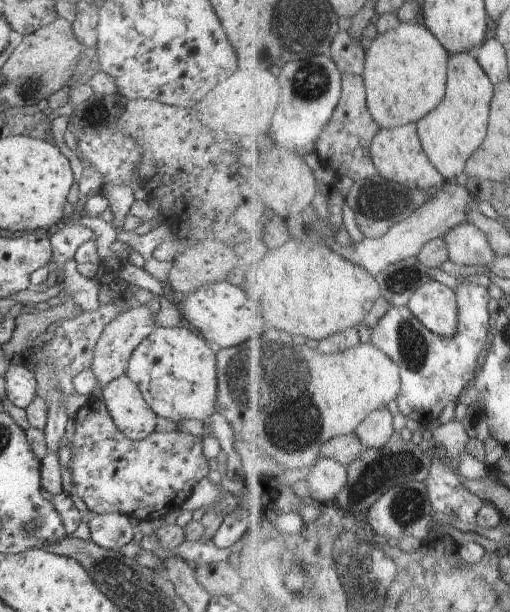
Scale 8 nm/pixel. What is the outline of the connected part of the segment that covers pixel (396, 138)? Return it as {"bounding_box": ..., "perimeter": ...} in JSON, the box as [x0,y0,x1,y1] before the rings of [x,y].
{"bounding_box":[372,123,448,189],"perimeter":[[[412,123],[393,129],[383,128],[381,133],[375,138],[372,154],[380,175],[385,176],[388,180],[405,185],[416,185],[421,189],[443,187],[448,182],[443,172],[437,168],[425,151],[419,123]]]}

